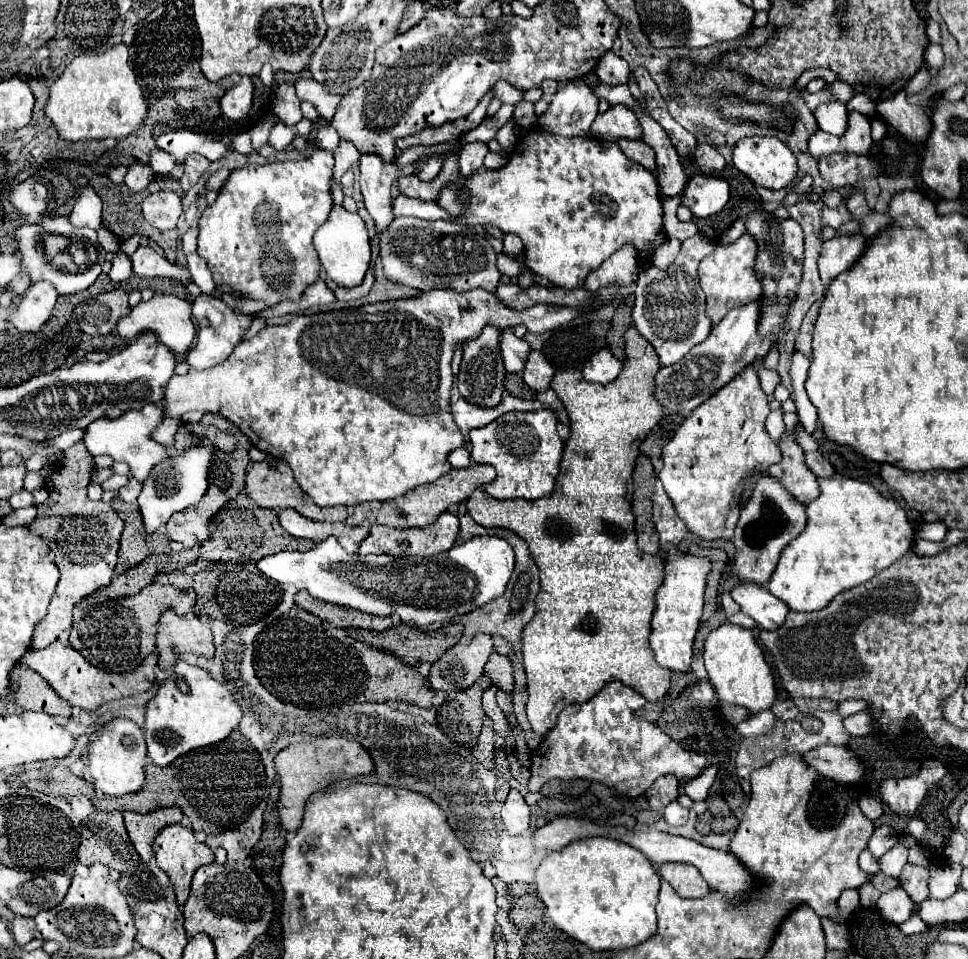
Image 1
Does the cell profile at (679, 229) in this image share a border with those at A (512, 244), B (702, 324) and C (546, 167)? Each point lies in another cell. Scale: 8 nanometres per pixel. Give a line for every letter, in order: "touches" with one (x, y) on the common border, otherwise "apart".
A: apart
B: touches (689, 237)
C: touches (663, 215)

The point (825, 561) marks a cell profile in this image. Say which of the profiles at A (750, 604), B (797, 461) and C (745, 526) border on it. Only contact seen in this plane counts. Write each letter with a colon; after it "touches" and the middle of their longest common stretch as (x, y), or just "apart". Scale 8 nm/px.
A: touches (777, 597)
B: touches (818, 493)
C: touches (787, 544)

